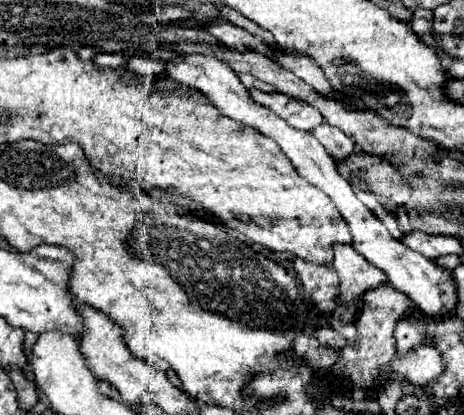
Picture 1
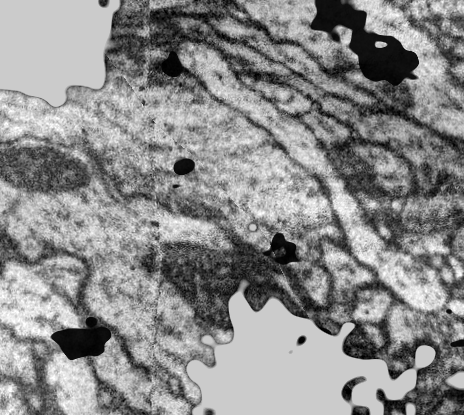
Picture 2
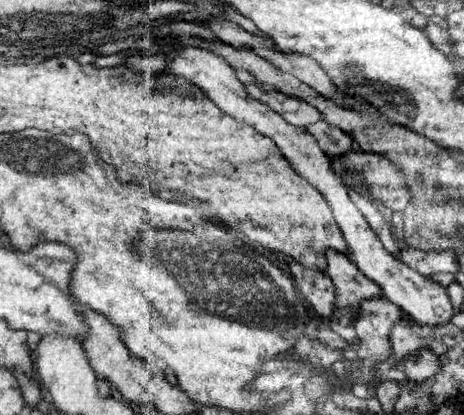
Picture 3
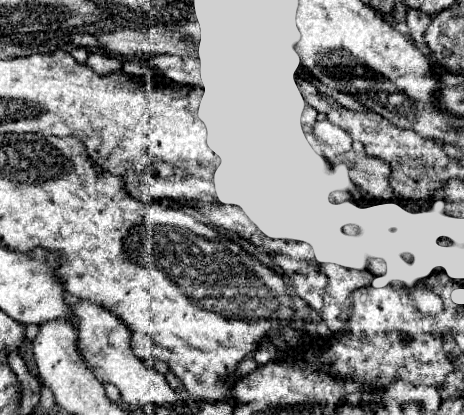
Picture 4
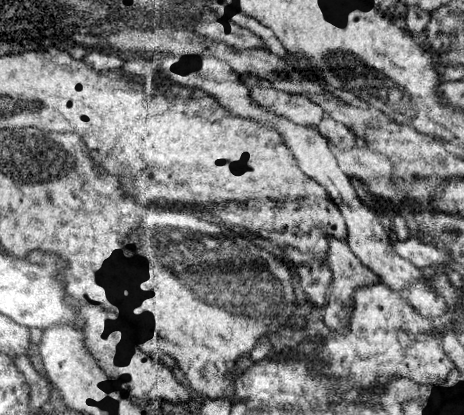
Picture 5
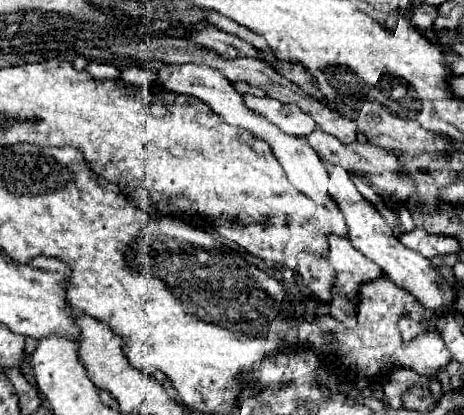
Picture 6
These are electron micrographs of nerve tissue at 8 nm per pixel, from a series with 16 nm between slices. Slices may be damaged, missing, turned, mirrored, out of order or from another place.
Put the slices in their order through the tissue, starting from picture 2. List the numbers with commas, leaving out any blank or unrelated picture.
2, 3, 1, 6, 5, 4

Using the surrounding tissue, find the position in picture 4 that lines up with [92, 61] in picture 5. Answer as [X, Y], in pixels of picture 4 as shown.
[94, 63]

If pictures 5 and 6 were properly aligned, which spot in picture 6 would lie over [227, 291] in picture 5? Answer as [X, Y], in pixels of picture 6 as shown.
[219, 308]

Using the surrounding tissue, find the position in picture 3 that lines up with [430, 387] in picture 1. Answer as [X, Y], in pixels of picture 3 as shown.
[429, 385]

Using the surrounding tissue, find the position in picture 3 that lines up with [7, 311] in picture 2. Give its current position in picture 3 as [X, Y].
[0, 303]

